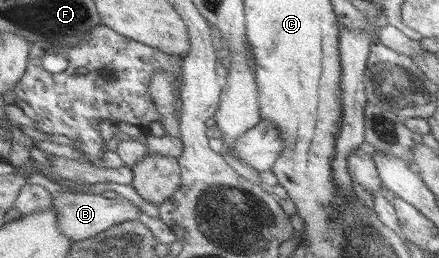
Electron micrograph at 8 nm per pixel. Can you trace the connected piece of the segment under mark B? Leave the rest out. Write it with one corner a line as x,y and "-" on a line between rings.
59,192
52,198
52,205
55,207
57,232
71,242
83,241
87,237
93,237
102,233
105,229
124,223
125,221
136,220
139,216
139,209
127,199
115,196
111,199
98,194
87,194
82,192

